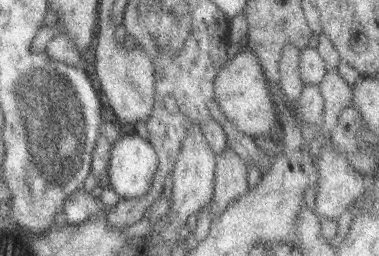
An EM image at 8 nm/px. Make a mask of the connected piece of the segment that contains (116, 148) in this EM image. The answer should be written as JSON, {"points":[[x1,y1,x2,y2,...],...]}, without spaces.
{"points":[[121,131,121,136,111,140,108,162,109,188,120,199,139,199,151,186,156,169,156,154,153,147,140,136,127,135]]}

